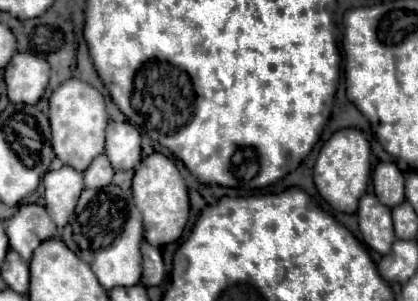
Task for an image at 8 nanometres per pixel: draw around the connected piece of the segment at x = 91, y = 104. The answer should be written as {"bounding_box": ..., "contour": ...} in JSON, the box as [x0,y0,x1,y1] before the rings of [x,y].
{"bounding_box":[48,78,108,172],"contour":[[[70,78],[52,92],[48,116],[52,128],[52,148],[56,156],[74,170],[84,172],[90,166],[90,162],[104,152],[104,132],[108,122],[104,96],[88,82]]]}

